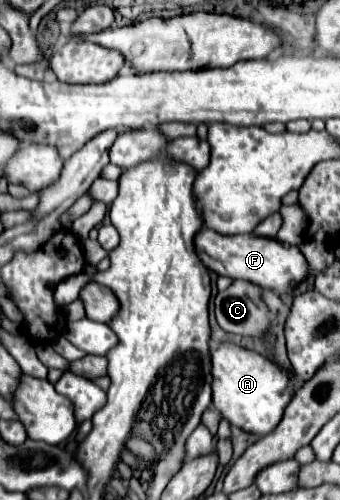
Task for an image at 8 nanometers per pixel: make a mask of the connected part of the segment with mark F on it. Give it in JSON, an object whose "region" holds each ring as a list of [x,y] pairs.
{"region":[[[204,227],[198,237],[196,237],[196,251],[202,257],[202,263],[206,267],[214,269],[218,275],[230,277],[230,279],[240,279],[240,281],[250,281],[262,289],[270,289],[278,295],[290,293],[290,289],[298,283],[302,283],[310,267],[306,263],[306,257],[296,245],[280,243],[276,239],[266,239],[266,237],[256,237],[252,233],[246,235],[220,235],[208,227]]]}

